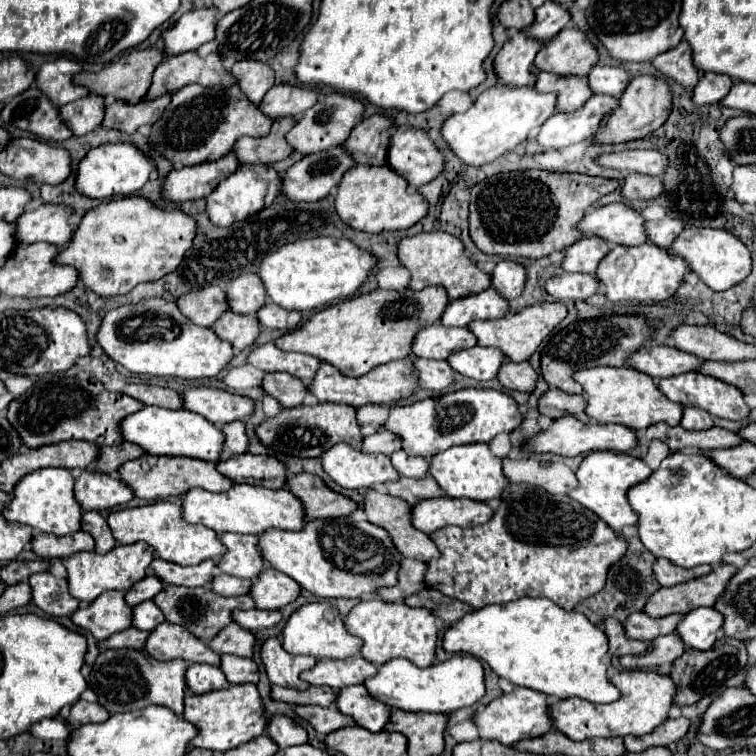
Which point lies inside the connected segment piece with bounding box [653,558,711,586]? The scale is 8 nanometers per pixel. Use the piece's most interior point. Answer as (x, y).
(667, 574)

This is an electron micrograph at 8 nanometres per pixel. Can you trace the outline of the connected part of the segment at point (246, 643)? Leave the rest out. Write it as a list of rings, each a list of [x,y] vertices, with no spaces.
[[[235,622],[225,626],[209,642],[209,648],[217,654],[235,654],[235,656],[243,656],[243,658],[251,658],[253,646],[255,646],[253,634],[247,630],[241,630],[239,624],[235,624]]]

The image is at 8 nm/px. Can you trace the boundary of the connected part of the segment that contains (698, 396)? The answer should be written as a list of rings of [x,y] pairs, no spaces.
[[[685,372],[685,374],[681,374],[681,376],[663,378],[663,380],[659,380],[657,386],[659,386],[659,390],[661,390],[671,402],[707,410],[711,416],[717,416],[717,418],[743,420],[743,418],[747,418],[747,414],[749,414],[749,408],[747,408],[747,404],[743,402],[743,394],[741,394],[737,388],[733,388],[733,386],[721,382],[721,380],[713,380],[711,376],[701,376],[699,372]]]

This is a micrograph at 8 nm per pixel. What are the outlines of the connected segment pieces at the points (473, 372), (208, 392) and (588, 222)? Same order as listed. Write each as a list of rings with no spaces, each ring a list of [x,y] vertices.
[[[473,346],[467,350],[455,352],[453,356],[447,358],[449,366],[457,374],[473,378],[473,380],[495,378],[503,360],[505,360],[505,356],[501,356],[501,352],[497,352],[497,348],[481,348],[481,346]]]
[[[187,388],[181,392],[183,408],[209,420],[211,424],[223,426],[233,420],[245,420],[253,414],[253,402],[249,398],[231,394],[217,388]]]
[[[619,202],[591,210],[577,224],[577,230],[583,232],[583,236],[597,236],[607,244],[637,246],[647,242],[643,222],[645,220],[637,210]]]

